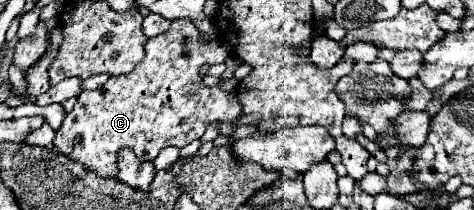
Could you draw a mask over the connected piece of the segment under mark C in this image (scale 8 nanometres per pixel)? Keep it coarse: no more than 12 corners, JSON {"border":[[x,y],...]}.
{"border":[[189,19],[147,40],[129,74],[83,90],[55,148],[101,176],[115,152],[155,160],[241,104],[207,88],[225,62]]}

